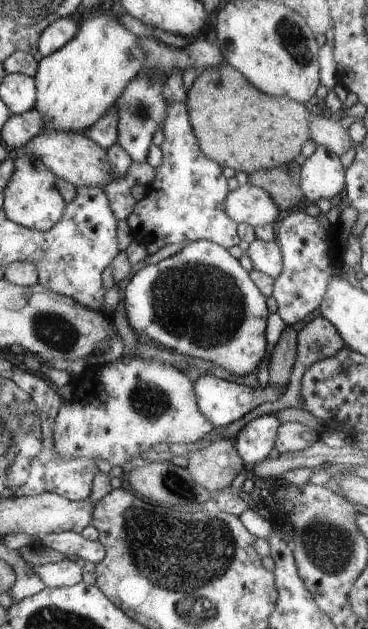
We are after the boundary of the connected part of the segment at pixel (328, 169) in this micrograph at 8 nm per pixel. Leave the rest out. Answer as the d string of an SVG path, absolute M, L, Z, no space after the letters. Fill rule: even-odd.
M318 145L300 167L300 187L307 205L317 204L321 199L335 202L345 188L345 175L340 158Z

